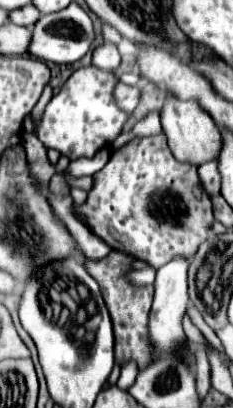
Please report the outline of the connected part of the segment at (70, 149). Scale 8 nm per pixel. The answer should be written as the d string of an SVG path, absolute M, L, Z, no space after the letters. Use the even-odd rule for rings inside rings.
M97 67L77 69L65 81L61 91L51 99L51 103L43 113L43 119L37 129L37 135L43 141L43 145L49 149L57 149L69 159L91 157L101 147L111 145L129 117L129 113L123 113L113 101L115 81L117 77L113 73L101 71Z

